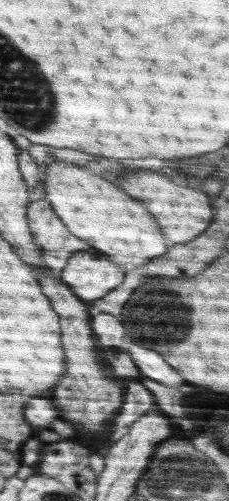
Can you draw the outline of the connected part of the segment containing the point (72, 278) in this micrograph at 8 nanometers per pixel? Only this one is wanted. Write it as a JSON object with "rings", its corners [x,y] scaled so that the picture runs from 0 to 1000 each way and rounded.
{"rings":[[[380,497],[314,507],[293,531],[275,535],[266,559],[301,571],[336,575],[345,595],[415,599],[476,583],[476,575],[511,575],[537,563],[546,535],[467,519],[441,503]]]}

